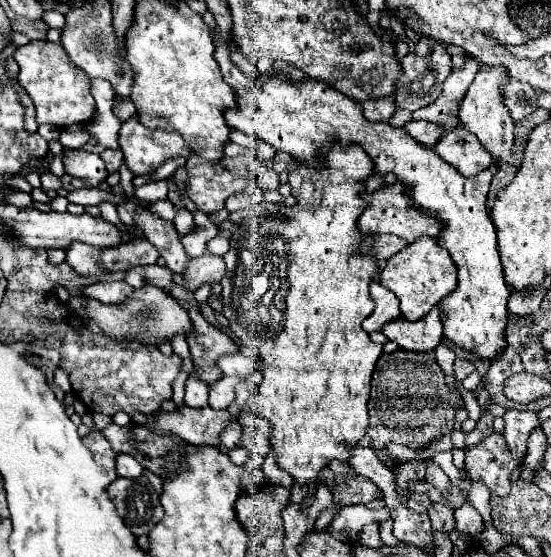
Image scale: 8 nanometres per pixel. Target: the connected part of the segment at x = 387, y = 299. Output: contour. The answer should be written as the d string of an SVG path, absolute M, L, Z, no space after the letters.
M371 282L371 298L375 300L375 310L363 322L365 332L377 332L383 328L383 324L399 320L403 316L397 296L391 290L383 288L379 282Z

